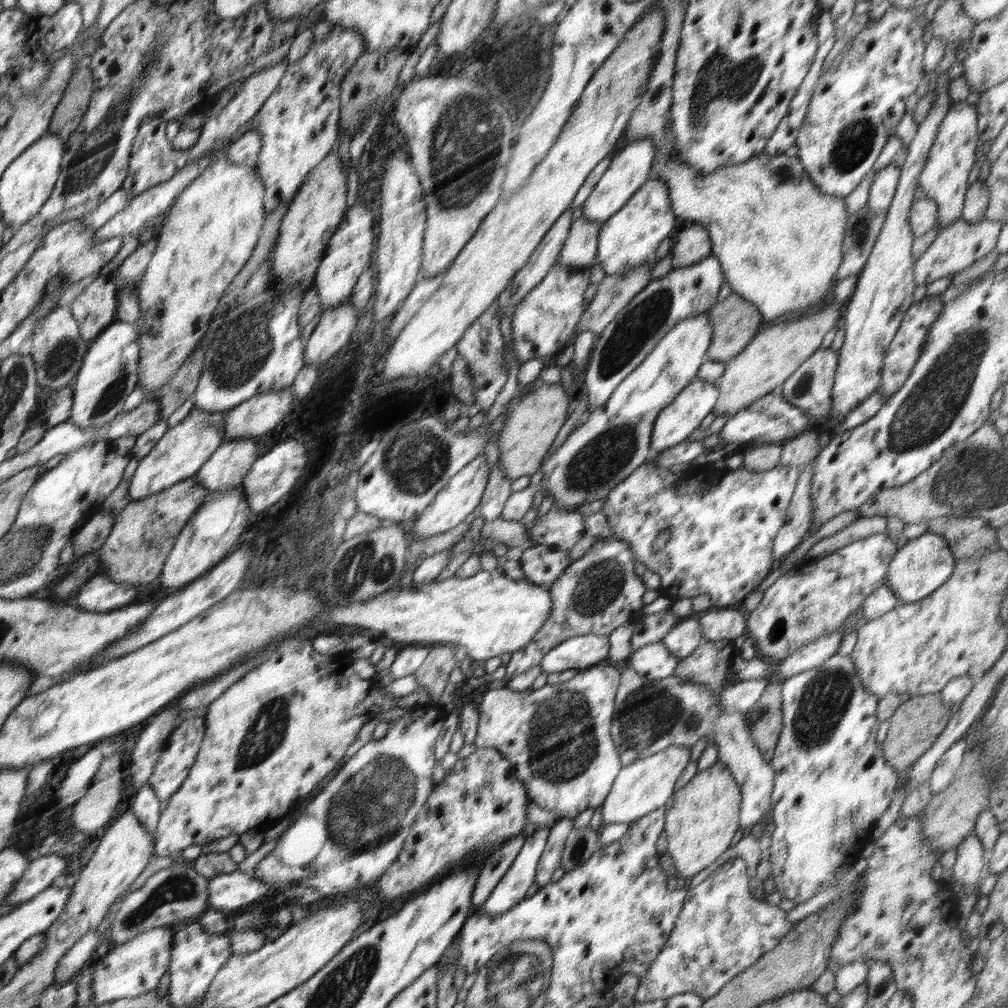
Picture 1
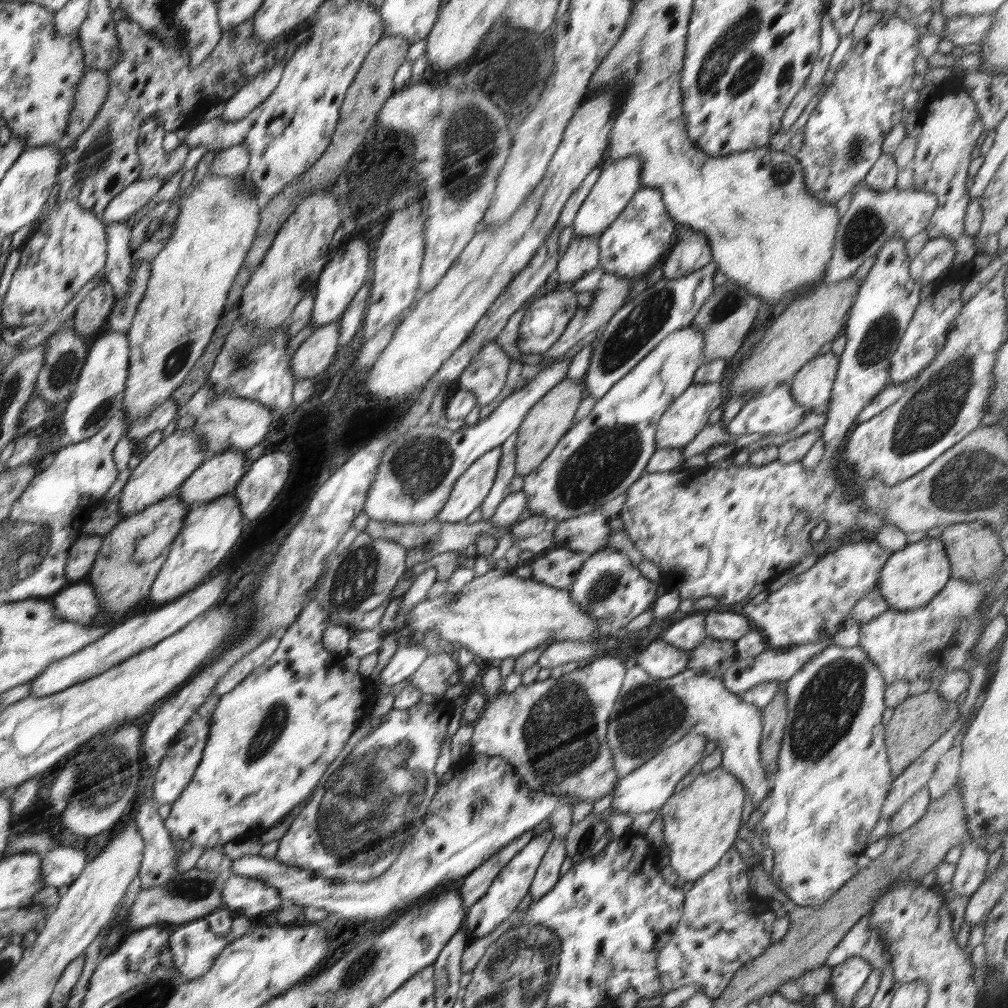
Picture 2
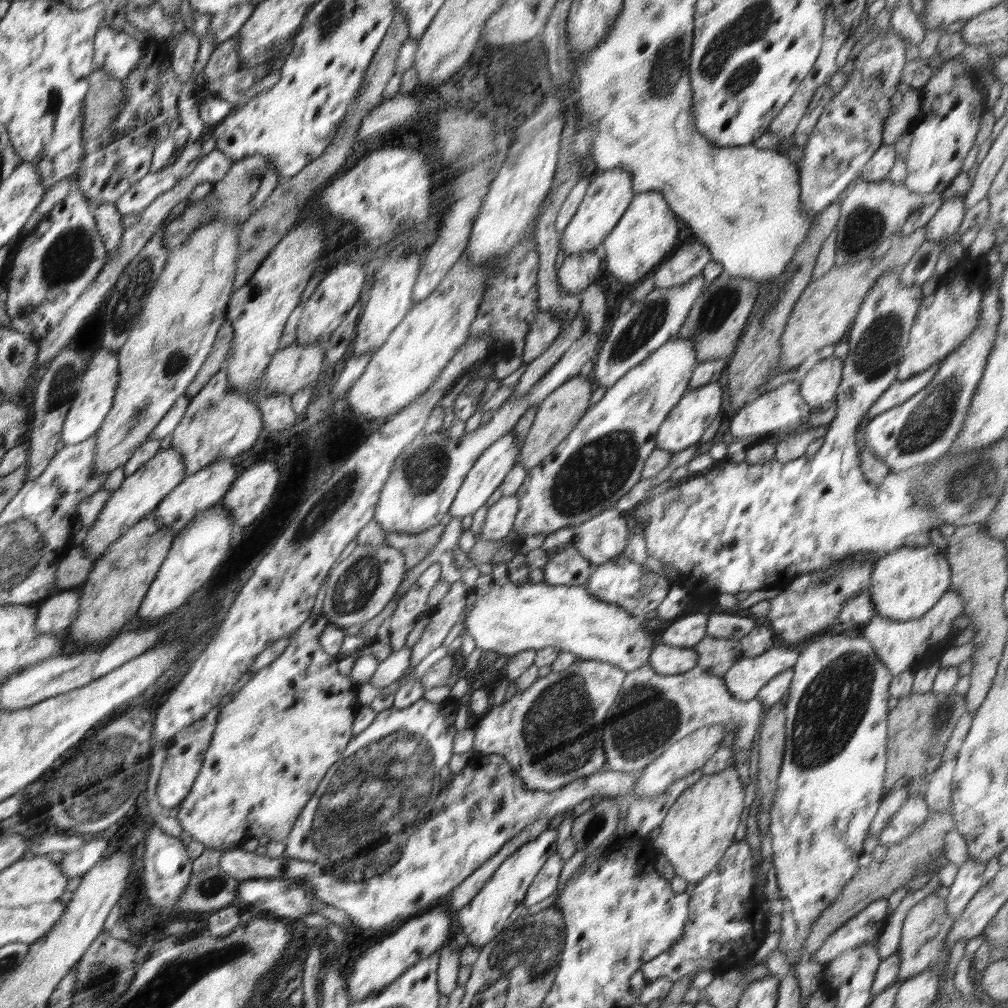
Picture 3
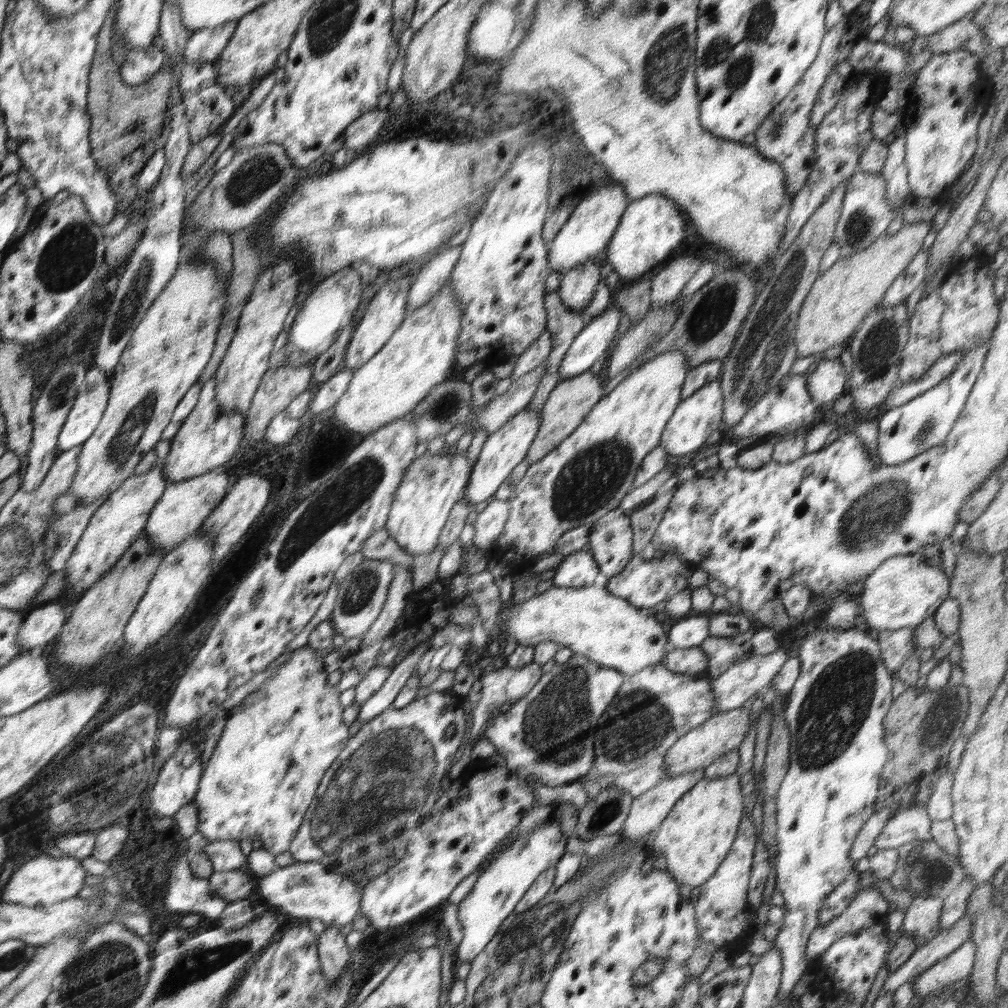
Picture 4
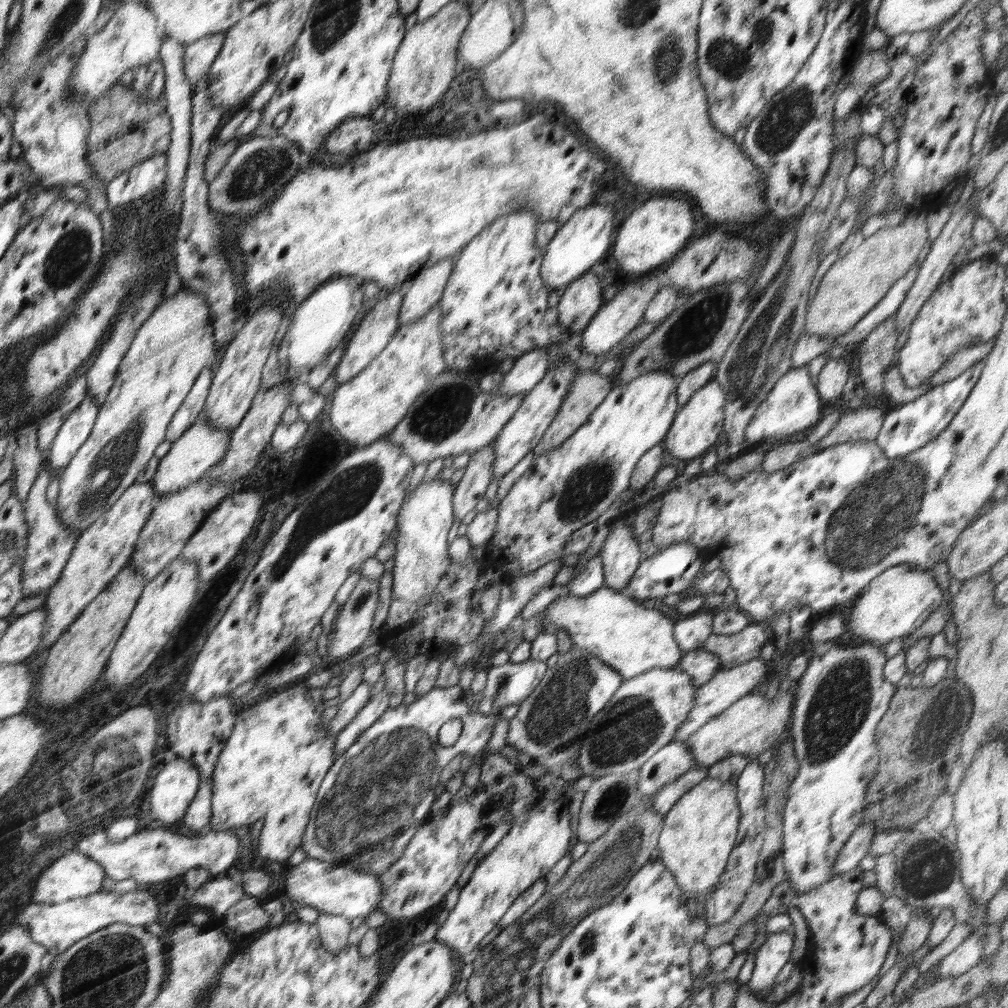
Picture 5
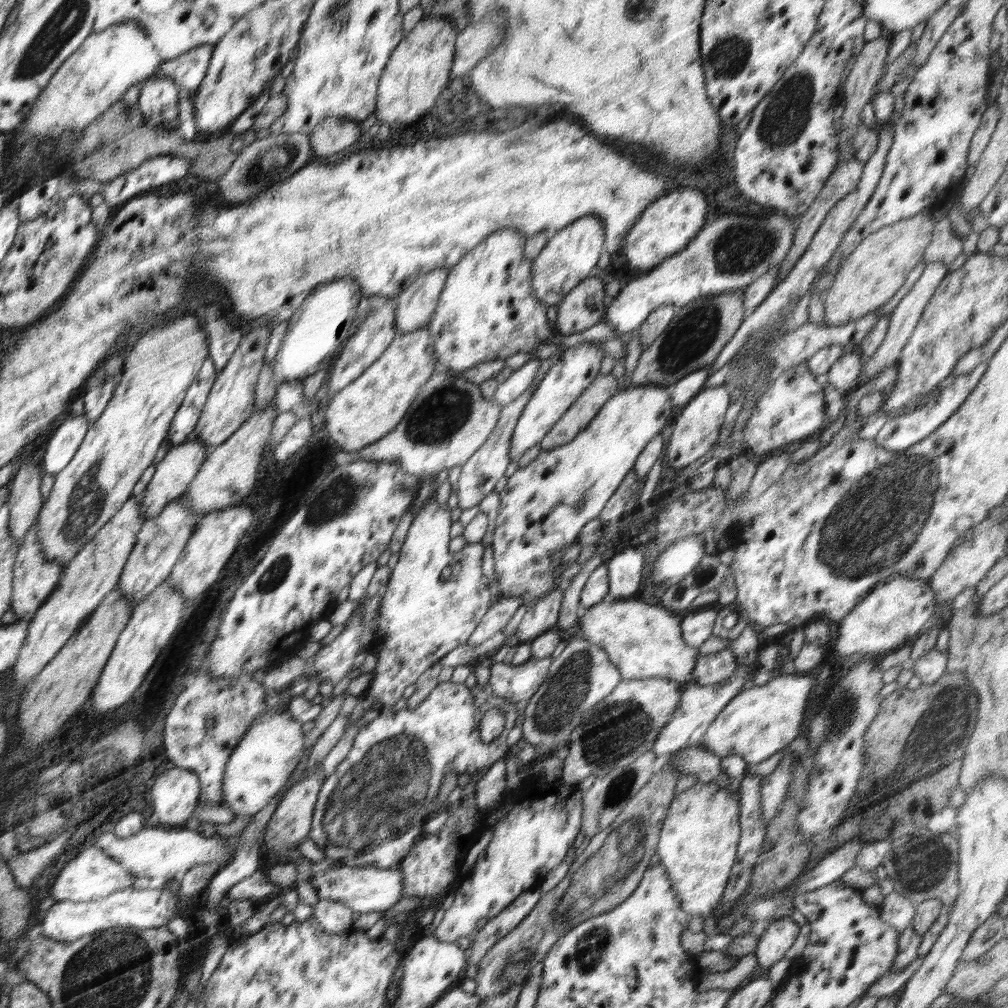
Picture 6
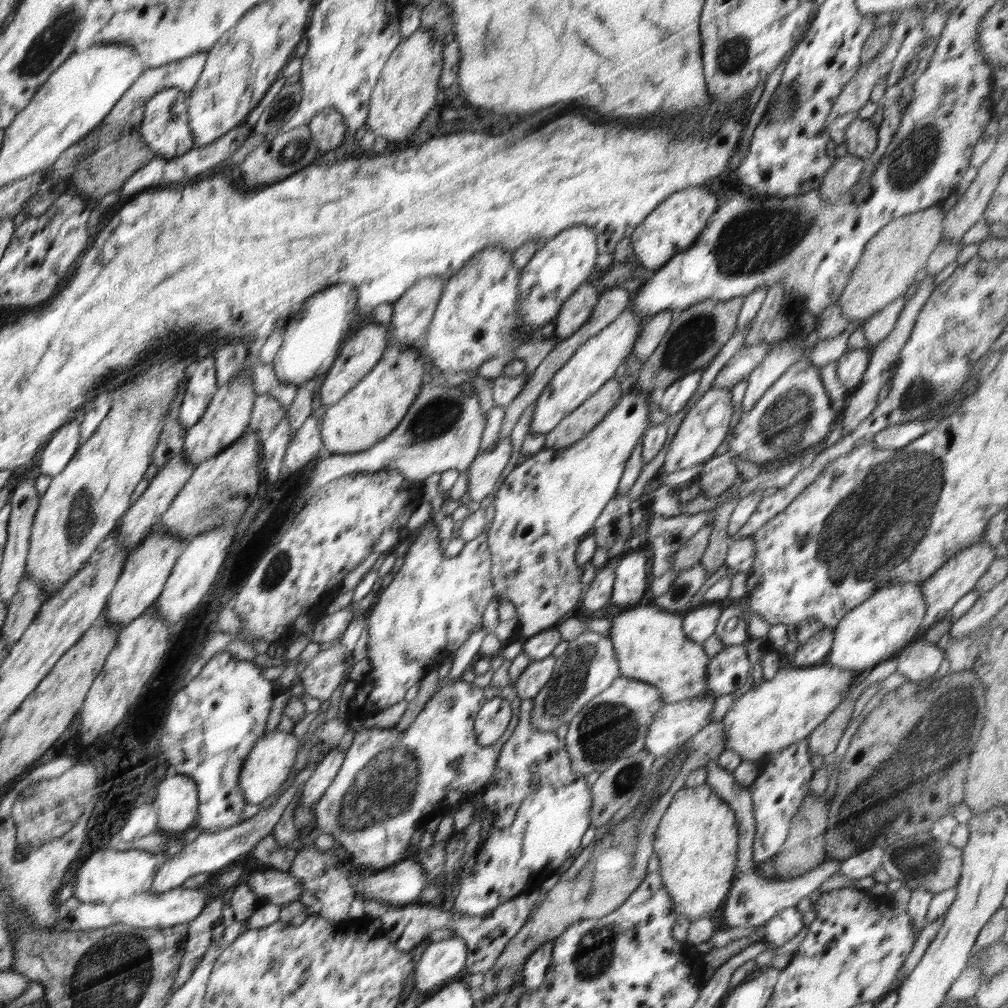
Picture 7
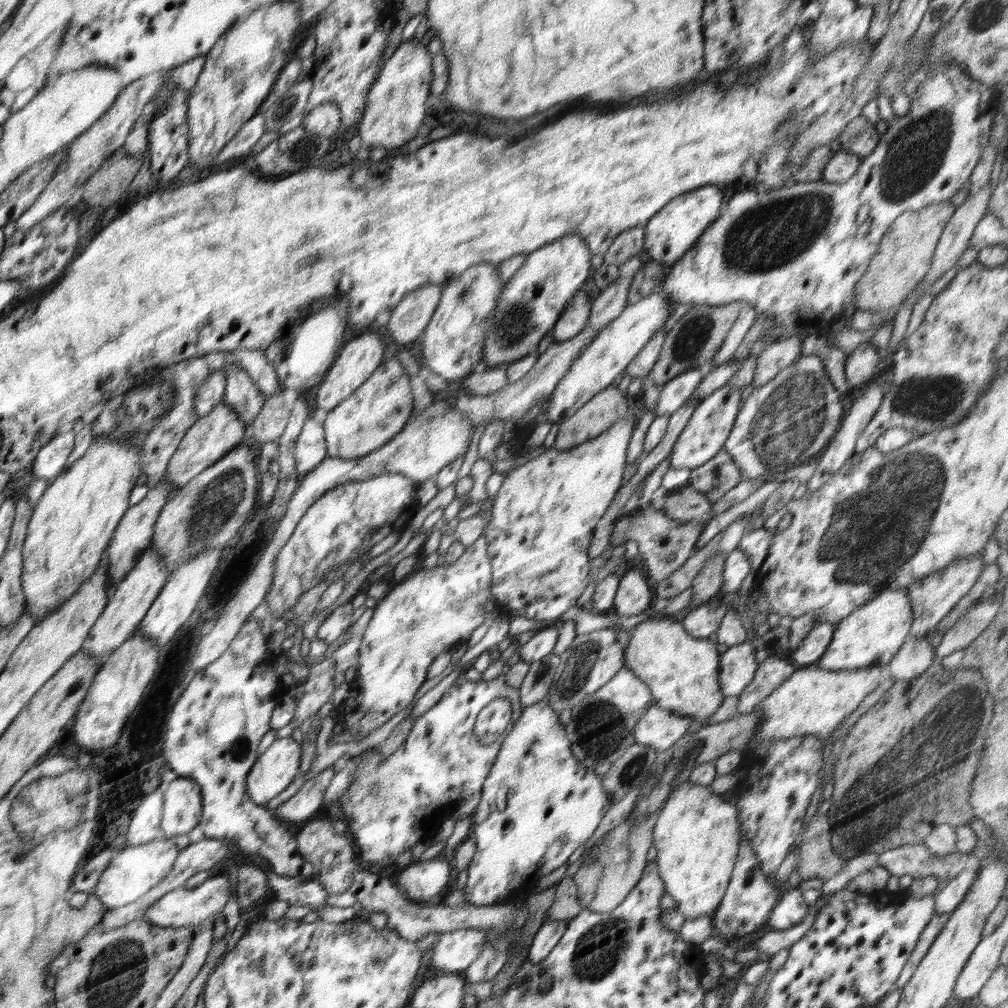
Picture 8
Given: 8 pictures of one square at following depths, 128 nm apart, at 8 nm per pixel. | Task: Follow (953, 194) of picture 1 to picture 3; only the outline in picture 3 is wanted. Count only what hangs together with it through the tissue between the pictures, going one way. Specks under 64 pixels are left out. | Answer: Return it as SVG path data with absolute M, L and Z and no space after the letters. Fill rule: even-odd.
M956 57L941 60L934 75L922 87L920 114L917 119L920 124L911 132L913 139L904 161L908 177L903 184L916 194L943 193L962 172L962 163L970 152L970 148L974 146L976 134L980 130L980 118L986 111L984 110L983 96L976 92L976 86L970 78L970 70L970 66L963 64ZM956 196L943 200L932 220L924 227L927 241L939 243L957 233L967 212L964 206L966 206L966 197Z

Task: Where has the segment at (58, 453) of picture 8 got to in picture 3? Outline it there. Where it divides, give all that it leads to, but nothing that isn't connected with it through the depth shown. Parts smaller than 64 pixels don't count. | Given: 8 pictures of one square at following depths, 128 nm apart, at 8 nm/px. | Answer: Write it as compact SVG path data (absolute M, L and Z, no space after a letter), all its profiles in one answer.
M101 346L94 354L92 361L85 367L85 373L77 390L77 395L68 410L61 432L61 445L75 445L90 439L102 426L106 415L112 408L118 388L119 350L111 351Z

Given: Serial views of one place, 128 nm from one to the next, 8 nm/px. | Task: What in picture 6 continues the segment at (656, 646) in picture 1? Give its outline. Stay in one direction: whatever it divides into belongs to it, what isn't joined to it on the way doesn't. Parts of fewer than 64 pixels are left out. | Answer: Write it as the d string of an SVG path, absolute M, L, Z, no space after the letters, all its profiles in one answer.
M728 649L708 656L699 656L696 668L692 672L691 682L699 686L724 684L732 676L736 676L738 668L740 665L736 661L736 655Z

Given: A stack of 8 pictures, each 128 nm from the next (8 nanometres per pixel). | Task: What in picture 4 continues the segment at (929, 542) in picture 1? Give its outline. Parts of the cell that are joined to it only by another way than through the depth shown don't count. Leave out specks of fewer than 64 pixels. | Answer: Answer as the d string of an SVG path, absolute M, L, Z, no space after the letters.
M921 552L892 556L886 559L862 582L857 594L860 597L860 615L869 628L895 631L916 627L949 597L949 578L942 568L932 566Z

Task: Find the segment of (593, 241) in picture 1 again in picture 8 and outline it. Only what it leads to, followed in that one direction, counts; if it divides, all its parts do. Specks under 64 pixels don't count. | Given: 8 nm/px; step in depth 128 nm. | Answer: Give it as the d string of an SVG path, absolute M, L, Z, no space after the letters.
M581 291L568 301L567 308L551 330L554 343L563 343L566 339L574 338L587 326L592 303L588 293Z

